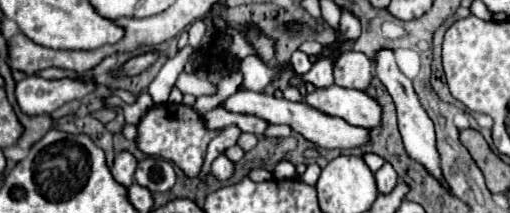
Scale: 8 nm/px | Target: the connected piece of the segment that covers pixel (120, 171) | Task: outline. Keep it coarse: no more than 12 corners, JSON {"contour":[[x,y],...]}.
{"contour":[[119,151],[111,165],[117,183],[133,183],[137,159],[129,151]]}

